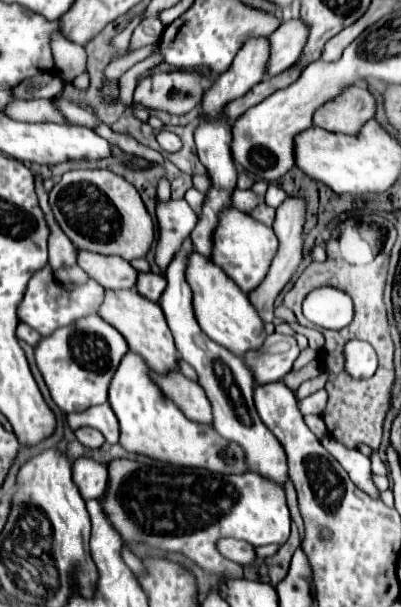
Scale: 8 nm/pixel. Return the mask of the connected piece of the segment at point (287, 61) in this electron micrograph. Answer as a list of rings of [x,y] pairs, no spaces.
[[[302,19],[284,21],[270,35],[270,61],[268,61],[268,77],[278,75],[292,67],[308,41],[310,25]]]

